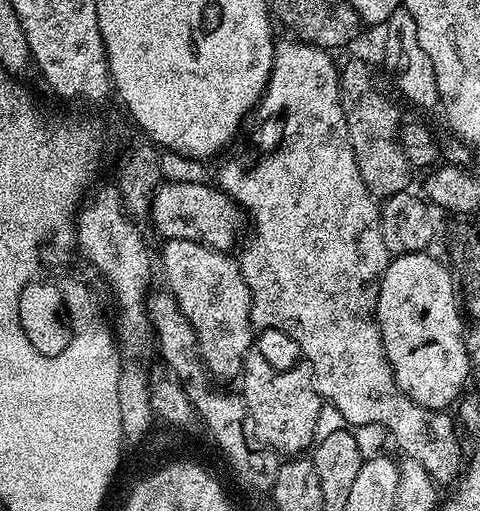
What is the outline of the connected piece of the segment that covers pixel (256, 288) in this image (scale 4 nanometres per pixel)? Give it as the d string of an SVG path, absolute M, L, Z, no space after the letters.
M278 42L276 44L273 53L273 68L269 74L269 84L266 85L265 93L261 96L261 101L255 108L255 119L257 115L258 127L254 129L253 136L250 137L245 151L231 156L230 159L222 158L220 160L220 162L222 161L221 168L218 169L217 180L215 180L216 186L226 195L231 196L234 203L243 208L244 214L251 224L251 230L244 236L239 247L239 252L241 251L239 262L243 281L247 281L247 289L251 293L249 322L258 332L265 331L270 327L273 331L282 331L287 338L294 339L297 342L298 349L305 354L302 355L304 362L313 366L313 378L322 400L328 406L339 409L339 413L345 418L346 424L352 425L354 428L373 427L376 423L381 427L386 427L389 430L390 437L397 442L397 447L402 451L401 455L404 458L414 459L421 463L423 469L427 471L437 485L449 482L449 484L452 484L463 470L461 439L457 436L458 424L455 419L455 424L453 424L453 419L449 416L448 410L432 411L427 409L423 405L411 401L411 397L407 397L407 393L403 393L403 389L399 389L399 385L393 376L393 367L387 361L387 353L381 340L381 330L377 324L377 298L381 288L381 278L385 270L389 268L391 256L387 245L383 245L383 233L379 233L381 209L378 200L373 198L373 195L367 189L367 185L363 185L363 177L359 177L359 165L355 161L355 153L351 149L351 141L347 133L347 121L341 104L341 77L338 64L333 64L333 59L329 56L332 54L328 50L313 47L310 43L292 42Z

